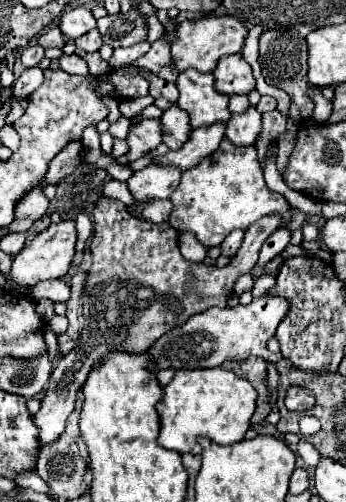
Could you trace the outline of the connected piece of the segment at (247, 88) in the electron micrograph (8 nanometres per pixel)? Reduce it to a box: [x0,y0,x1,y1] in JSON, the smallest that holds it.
[214,54,256,94]

